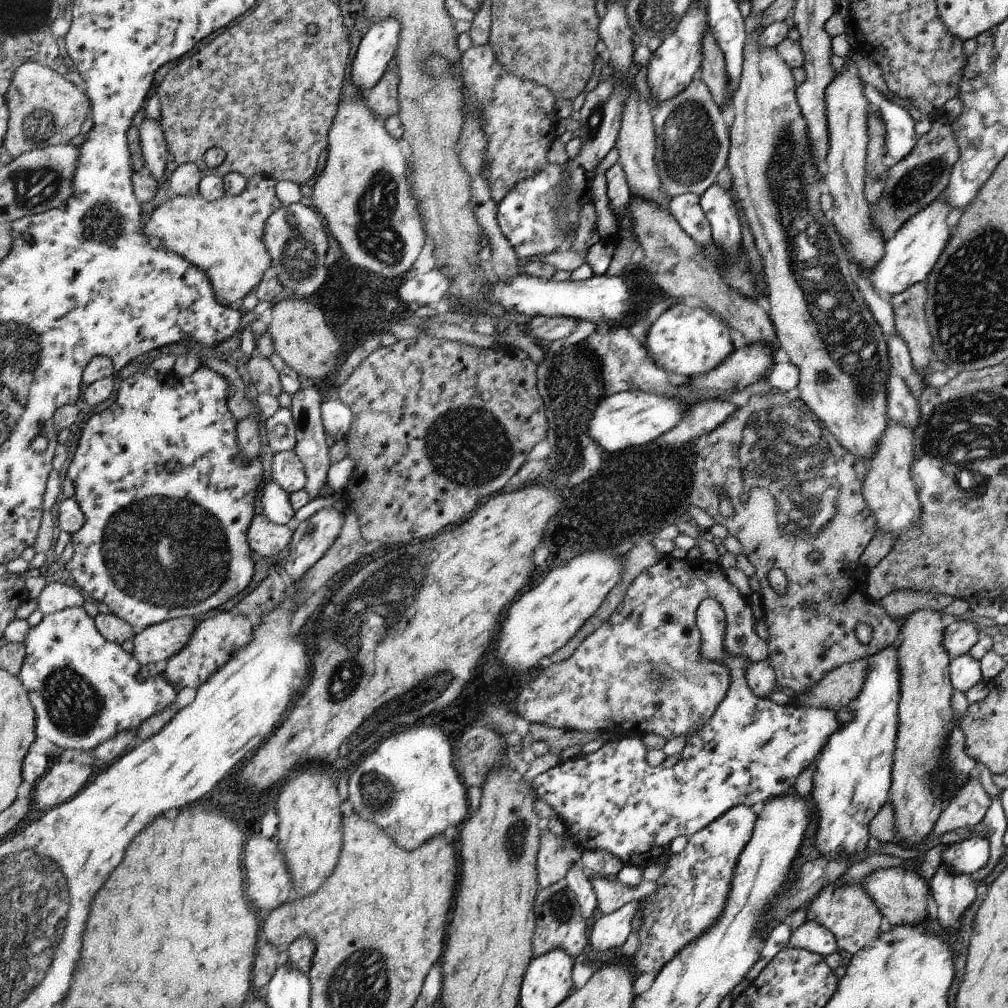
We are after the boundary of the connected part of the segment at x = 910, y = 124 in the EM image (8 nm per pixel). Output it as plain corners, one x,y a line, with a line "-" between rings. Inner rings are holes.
864,86
864,94
872,98
872,111
879,111
883,117
886,153
898,163
912,152
912,148
919,141
915,130
916,122
906,108
890,102
873,86

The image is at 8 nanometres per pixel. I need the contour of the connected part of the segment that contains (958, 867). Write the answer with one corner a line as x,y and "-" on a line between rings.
976,836
959,843
949,844
942,852
941,865
954,874
975,874
988,864
990,843
986,836

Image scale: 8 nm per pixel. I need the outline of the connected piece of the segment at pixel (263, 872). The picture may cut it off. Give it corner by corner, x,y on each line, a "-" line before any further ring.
255,834
254,838
248,841
244,856
245,869
247,870
248,898
250,902
253,902
256,910
267,908
272,912
293,897
291,876
277,845
276,837
266,839
260,834

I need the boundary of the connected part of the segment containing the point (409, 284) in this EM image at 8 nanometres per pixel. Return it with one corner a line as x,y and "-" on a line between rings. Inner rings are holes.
434,269
427,274
418,274
412,280
408,280
398,290
398,296
412,309
427,305
440,308
441,300
448,292
450,284
452,280
448,276

